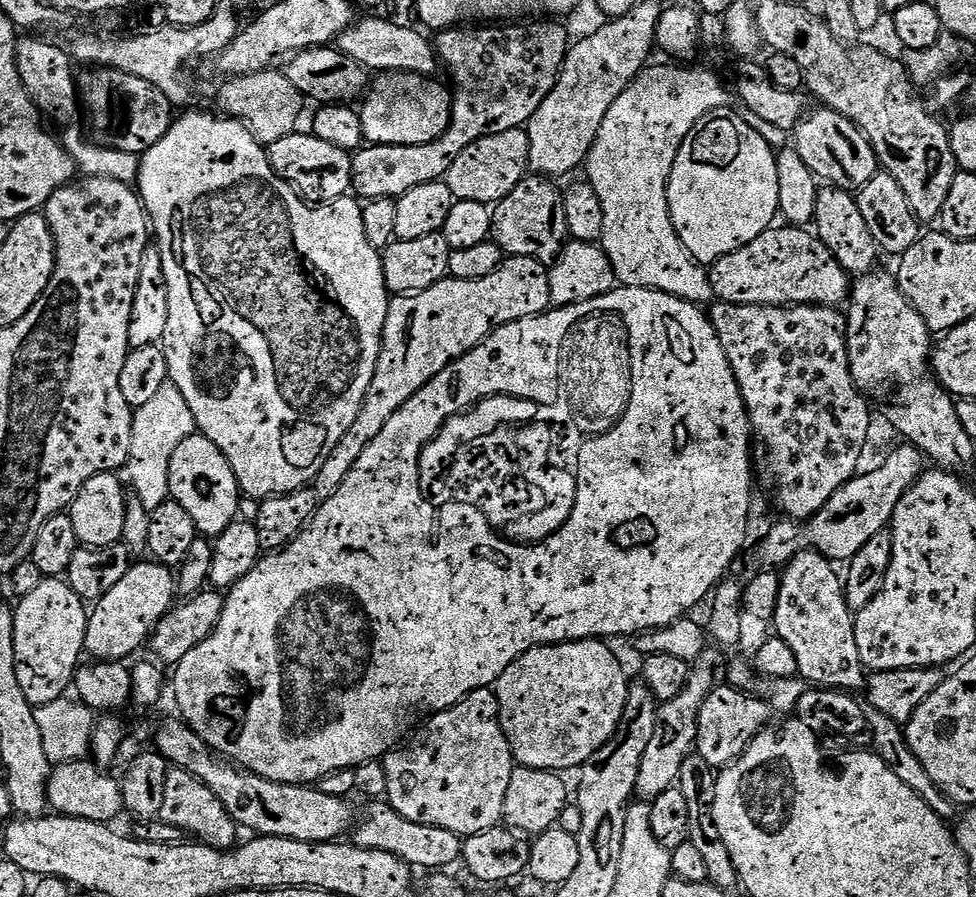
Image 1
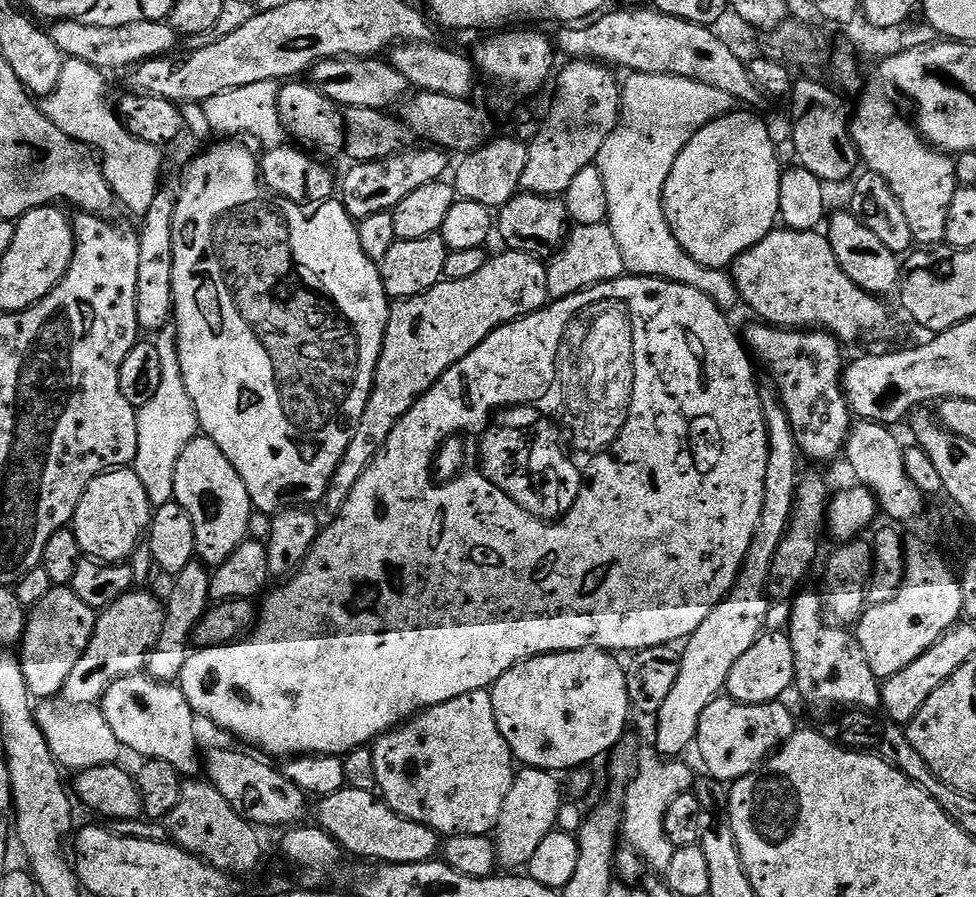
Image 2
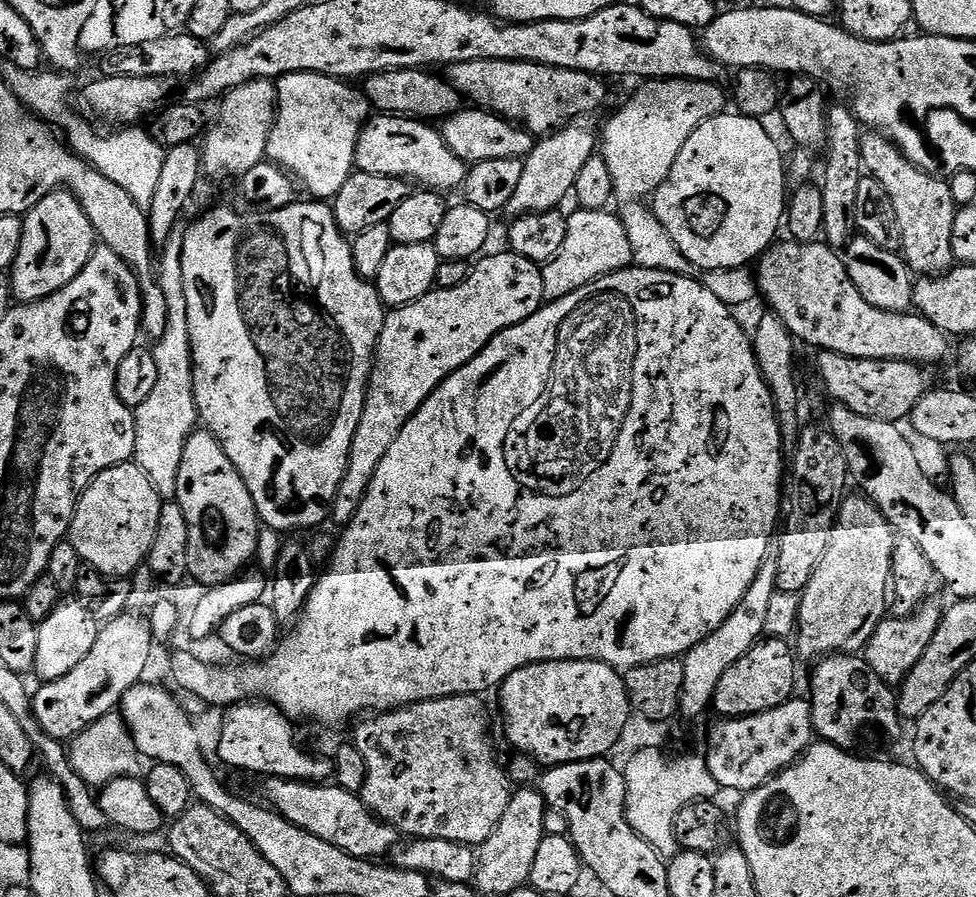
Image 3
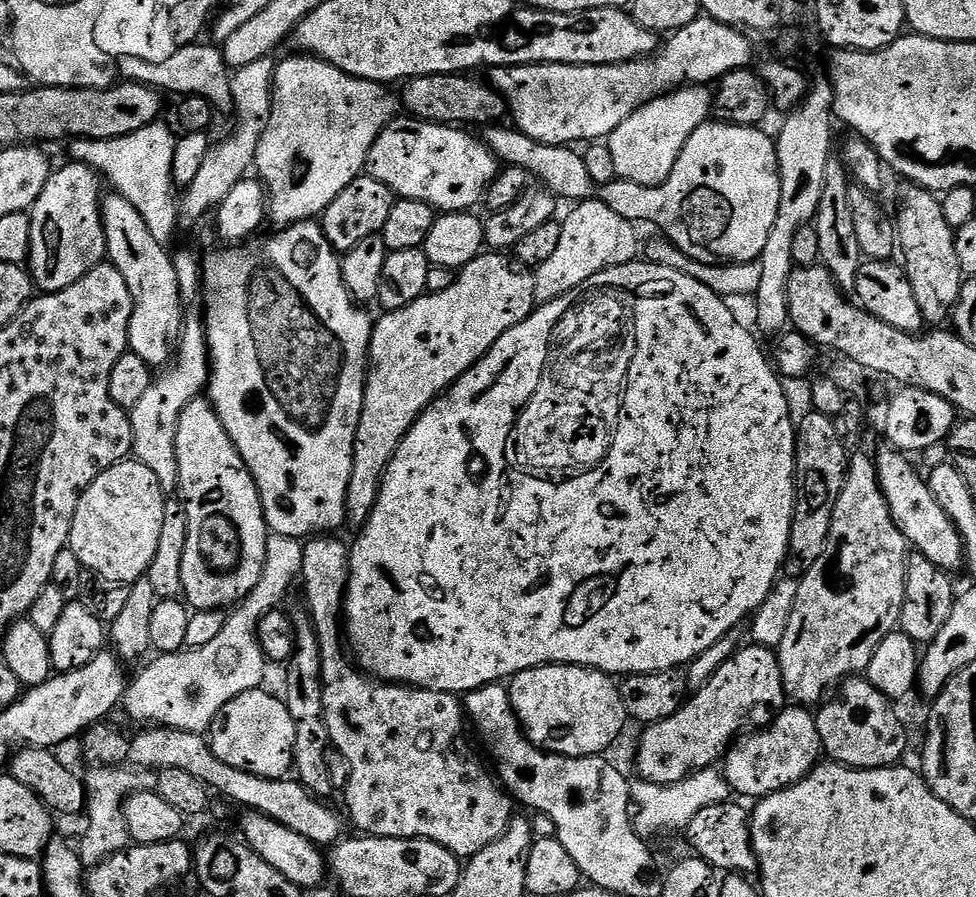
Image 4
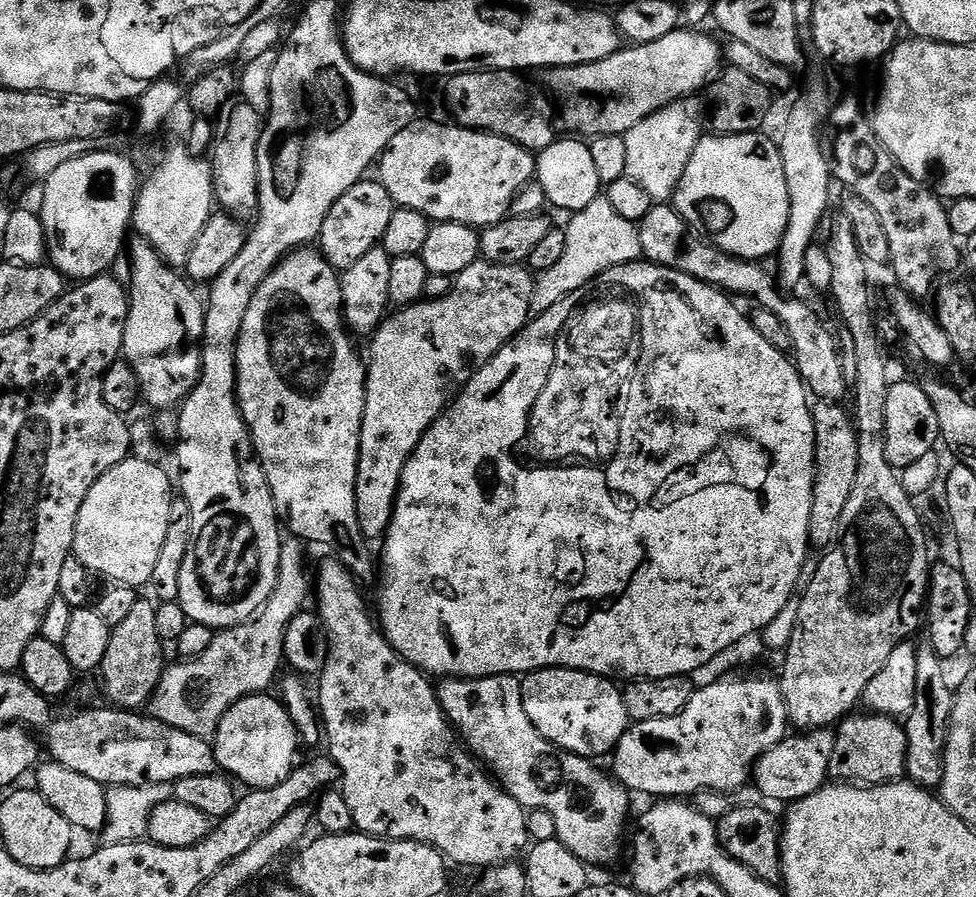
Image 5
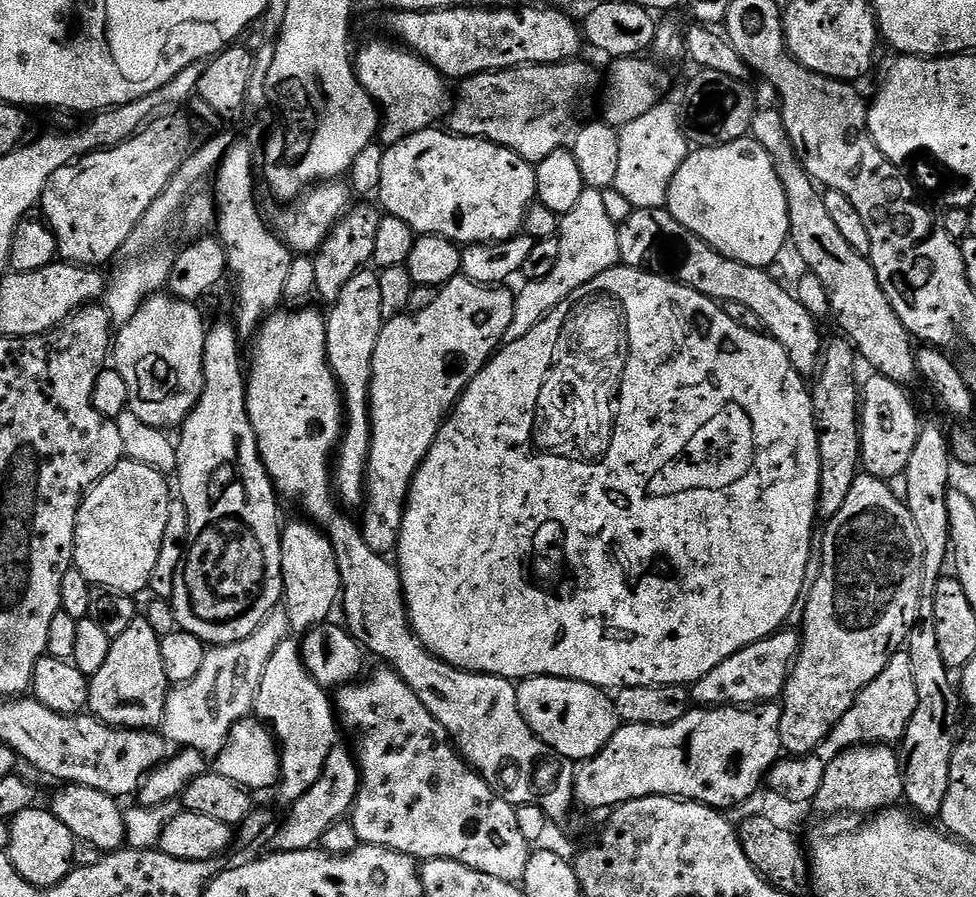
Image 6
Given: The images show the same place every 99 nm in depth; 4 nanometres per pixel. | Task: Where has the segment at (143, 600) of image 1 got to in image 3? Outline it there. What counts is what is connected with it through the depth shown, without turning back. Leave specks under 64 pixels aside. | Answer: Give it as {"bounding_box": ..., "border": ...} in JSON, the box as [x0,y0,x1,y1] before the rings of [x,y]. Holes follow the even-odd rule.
{"bounding_box":[32,614,154,742],"border":[[[125,614],[101,623],[90,654],[86,654],[86,658],[82,658],[70,674],[41,683],[41,688],[35,689],[32,715],[46,734],[61,742],[71,741],[103,715],[115,713],[126,690],[145,679],[144,671],[148,668],[148,659],[154,648],[151,626],[143,615],[132,615],[136,616]]]}

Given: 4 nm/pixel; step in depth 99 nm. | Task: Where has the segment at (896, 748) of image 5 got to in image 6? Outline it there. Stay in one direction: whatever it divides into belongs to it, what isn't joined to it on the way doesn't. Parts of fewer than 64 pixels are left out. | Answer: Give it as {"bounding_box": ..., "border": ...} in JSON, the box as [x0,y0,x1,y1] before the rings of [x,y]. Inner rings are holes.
{"bounding_box":[814,744,904,816],"border":[[[877,744],[848,748],[826,766],[826,774],[816,795],[814,808],[824,816],[836,816],[839,812],[875,814],[889,806],[899,805],[904,795],[901,769],[902,760],[895,747]]]}

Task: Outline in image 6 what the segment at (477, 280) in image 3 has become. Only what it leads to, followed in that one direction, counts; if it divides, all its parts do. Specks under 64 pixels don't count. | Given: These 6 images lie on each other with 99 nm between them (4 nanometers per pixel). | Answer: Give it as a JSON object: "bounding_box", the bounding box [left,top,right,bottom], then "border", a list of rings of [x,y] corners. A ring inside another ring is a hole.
{"bounding_box":[362,274,516,557],"border":[[[461,274],[440,288],[438,298],[434,298],[434,303],[426,306],[426,310],[391,317],[381,330],[372,359],[372,446],[368,455],[366,505],[362,510],[364,541],[370,550],[374,550],[374,554],[387,557],[395,553],[396,545],[400,543],[404,505],[408,503],[412,479],[422,466],[438,430],[453,411],[456,401],[469,382],[496,355],[506,330],[510,330],[516,296],[508,293],[508,290],[504,286],[475,284]]]}

